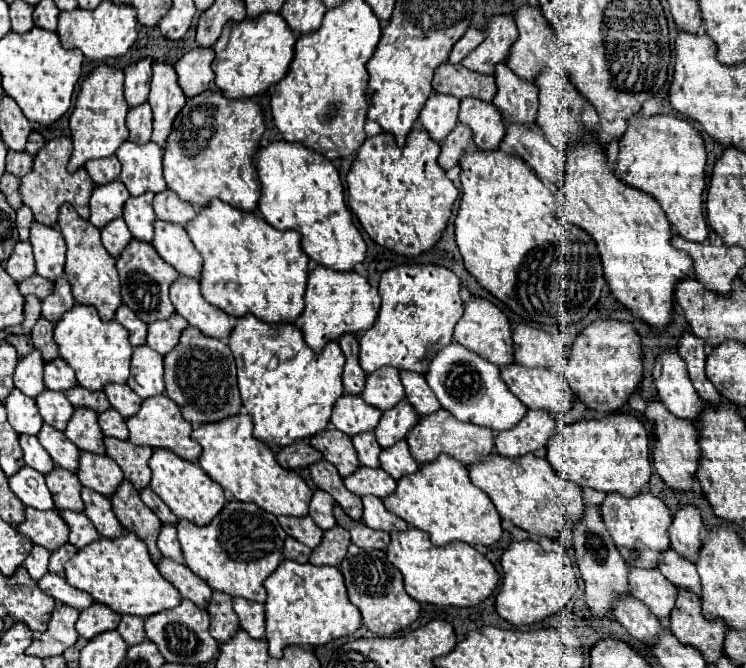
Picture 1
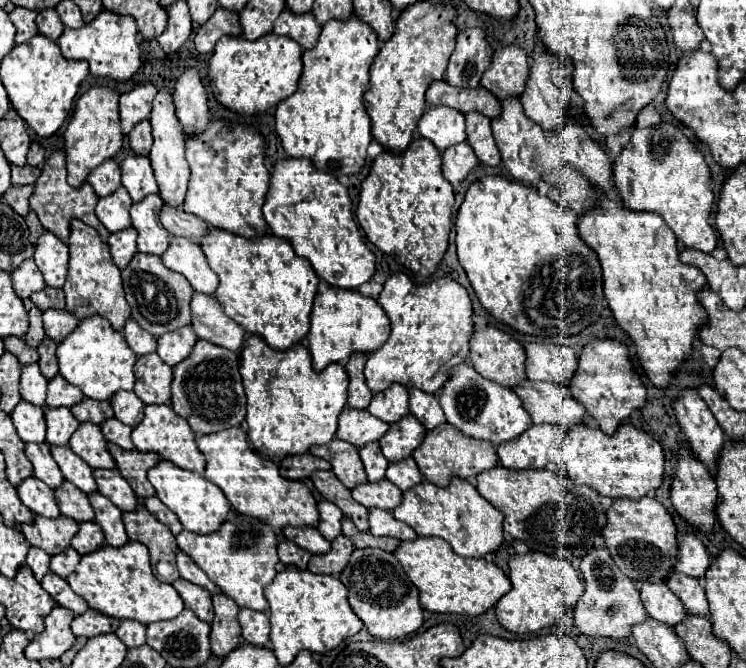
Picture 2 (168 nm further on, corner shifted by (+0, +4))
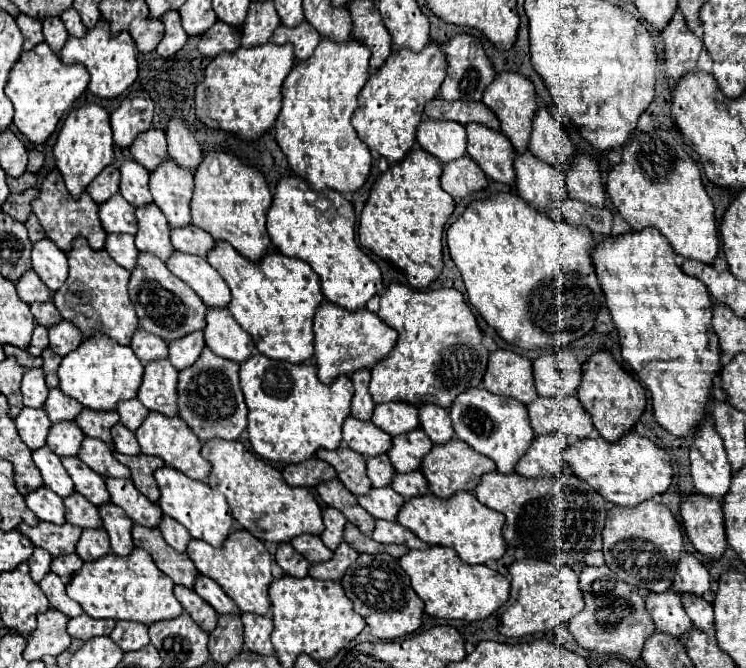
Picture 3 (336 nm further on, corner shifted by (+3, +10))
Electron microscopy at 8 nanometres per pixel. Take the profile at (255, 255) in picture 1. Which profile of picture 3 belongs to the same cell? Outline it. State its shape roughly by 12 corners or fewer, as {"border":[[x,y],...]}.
{"border":[[217,243],[207,261],[261,355],[305,363],[319,277]]}

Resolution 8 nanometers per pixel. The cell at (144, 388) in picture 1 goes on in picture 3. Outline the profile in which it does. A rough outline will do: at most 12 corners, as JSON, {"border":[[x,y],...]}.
{"border":[[169,359],[145,365],[141,403],[167,417],[179,413],[177,369]]}

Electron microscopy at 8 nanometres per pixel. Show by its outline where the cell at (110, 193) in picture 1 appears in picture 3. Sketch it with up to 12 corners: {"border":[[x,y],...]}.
{"border":[[121,195],[99,205],[107,233],[137,233],[135,209]]}

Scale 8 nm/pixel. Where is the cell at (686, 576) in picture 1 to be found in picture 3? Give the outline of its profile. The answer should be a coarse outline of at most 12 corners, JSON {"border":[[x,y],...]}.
{"border":[[681,597],[693,625],[713,633],[713,607],[703,597]]}

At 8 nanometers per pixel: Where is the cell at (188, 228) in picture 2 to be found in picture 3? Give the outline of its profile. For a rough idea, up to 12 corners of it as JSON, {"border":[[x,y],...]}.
{"border":[[195,225],[171,229],[177,251],[207,257],[215,239]]}

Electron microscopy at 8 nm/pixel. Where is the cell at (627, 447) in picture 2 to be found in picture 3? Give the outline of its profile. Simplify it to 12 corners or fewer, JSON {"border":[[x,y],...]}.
{"border":[[635,431],[577,441],[565,461],[619,507],[665,493],[667,453]]}

